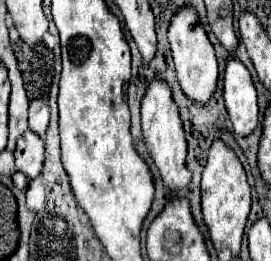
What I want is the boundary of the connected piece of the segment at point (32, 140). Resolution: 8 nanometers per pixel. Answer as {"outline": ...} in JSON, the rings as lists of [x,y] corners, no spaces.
{"outline":[[[26,131],[16,145],[16,171],[24,173],[28,179],[36,179],[44,167],[44,141],[36,135]]]}

